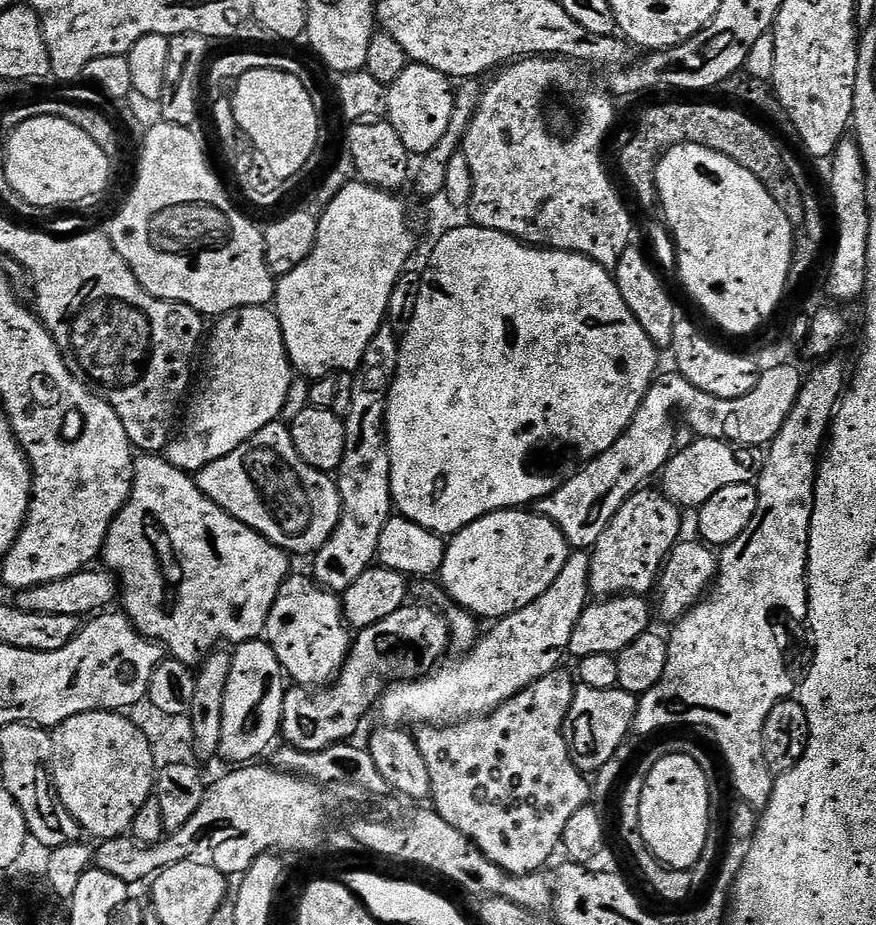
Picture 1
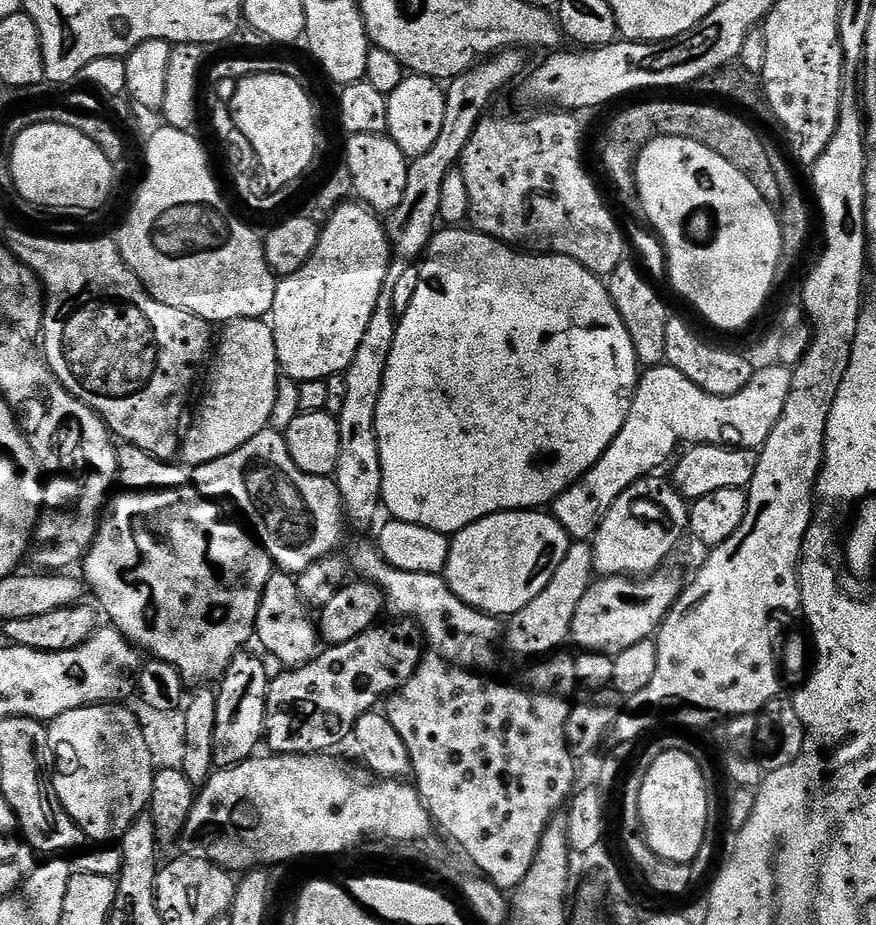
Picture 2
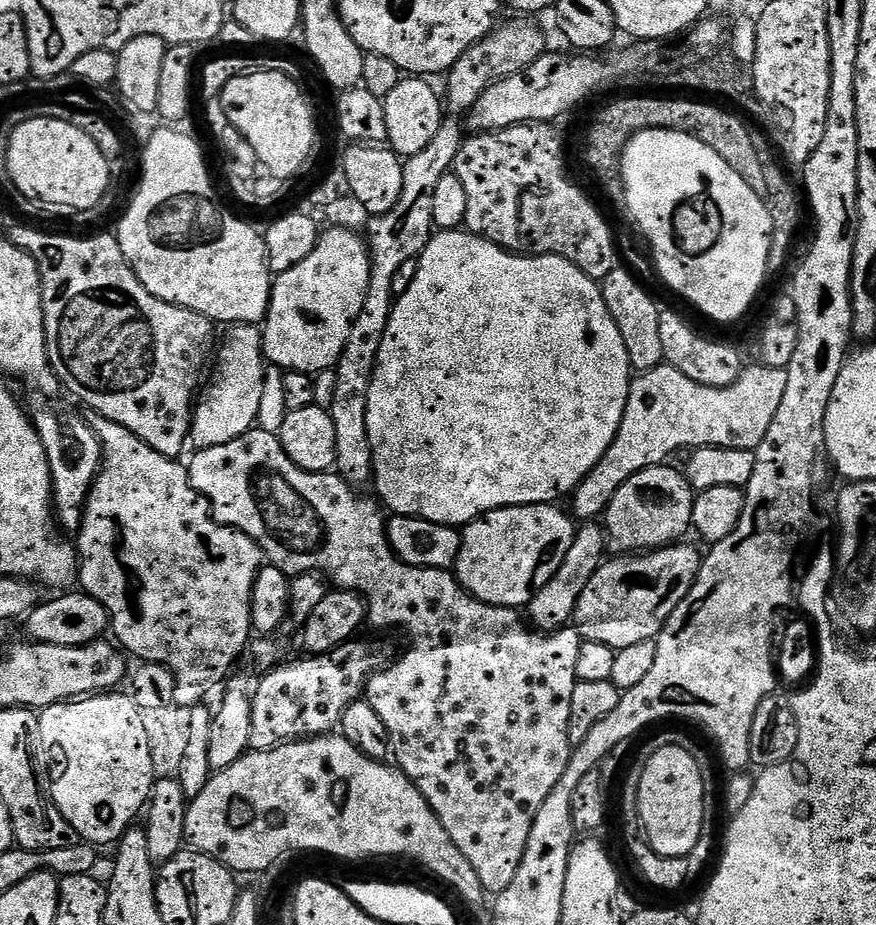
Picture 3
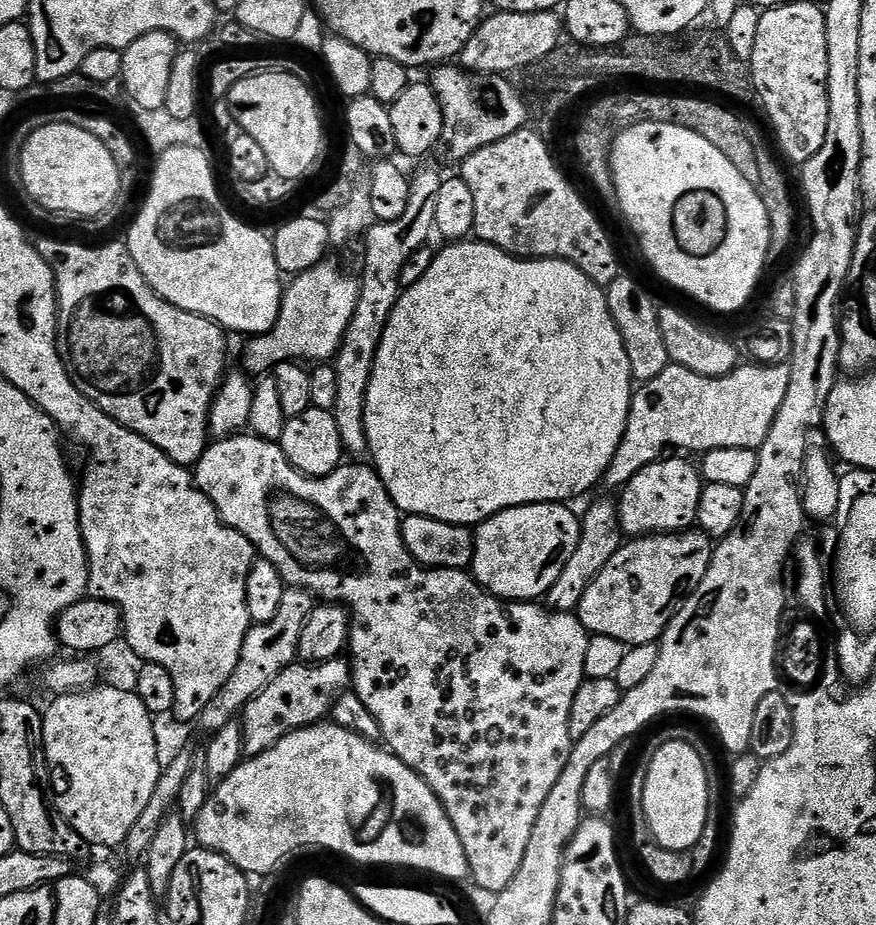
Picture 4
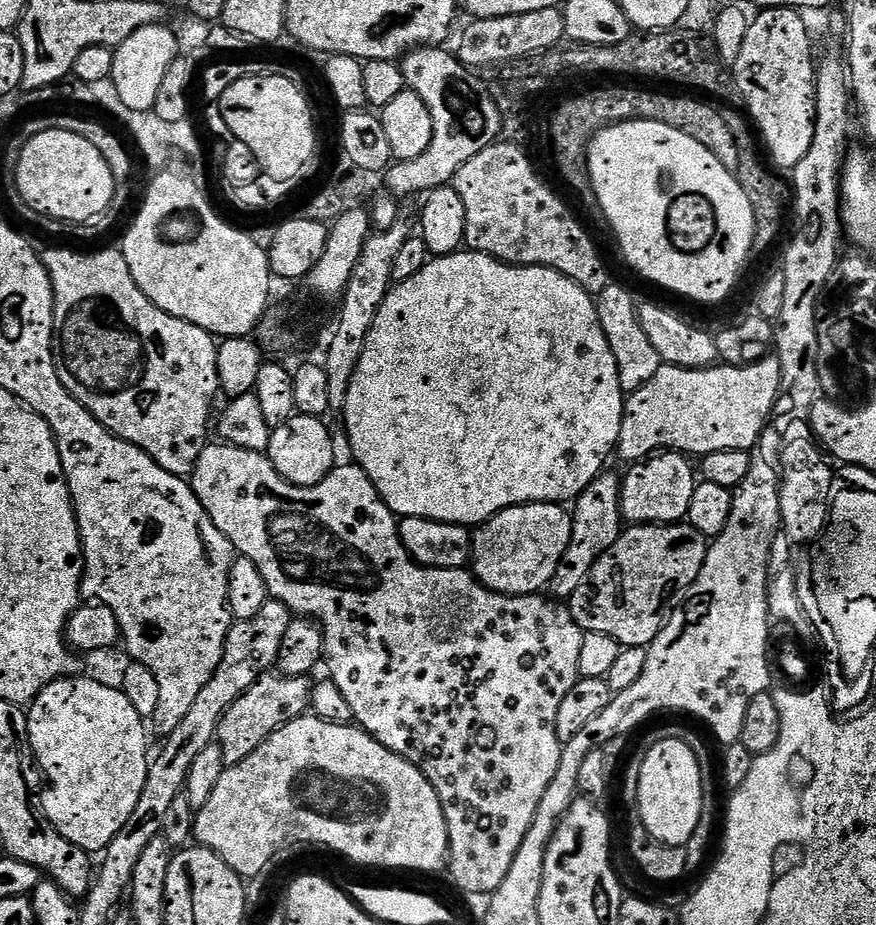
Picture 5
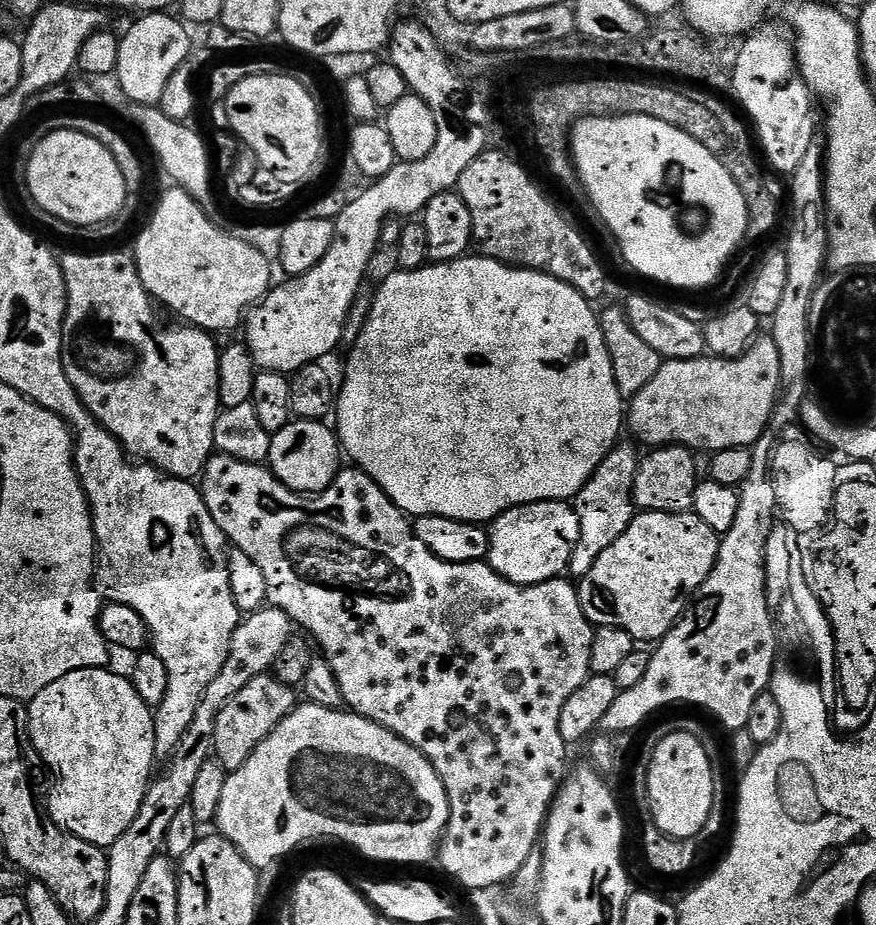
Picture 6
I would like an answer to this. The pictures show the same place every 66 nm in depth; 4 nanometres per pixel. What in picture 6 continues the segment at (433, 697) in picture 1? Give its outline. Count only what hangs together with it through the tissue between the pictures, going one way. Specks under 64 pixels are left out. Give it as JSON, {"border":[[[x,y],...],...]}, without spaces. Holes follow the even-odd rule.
{"border":[[[617,443],[616,447],[608,451],[608,457],[596,467],[586,486],[582,486],[582,490],[574,498],[574,507],[580,519],[580,537],[568,563],[568,572],[573,577],[584,577],[590,566],[598,562],[598,554],[602,554],[606,546],[618,542],[626,526],[630,526],[633,516],[637,515],[638,509],[632,499],[632,491],[642,456],[641,453],[636,453],[635,443],[624,443]]]}

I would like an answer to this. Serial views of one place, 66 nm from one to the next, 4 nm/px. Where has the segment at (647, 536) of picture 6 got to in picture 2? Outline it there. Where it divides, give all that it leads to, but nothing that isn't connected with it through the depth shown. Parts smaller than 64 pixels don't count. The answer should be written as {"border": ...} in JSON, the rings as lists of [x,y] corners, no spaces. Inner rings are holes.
{"border":[[[665,566],[650,576],[605,576],[593,579],[578,610],[574,610],[571,643],[586,652],[615,654],[634,646],[634,642],[653,639],[668,611],[684,593],[686,576],[676,568]]]}

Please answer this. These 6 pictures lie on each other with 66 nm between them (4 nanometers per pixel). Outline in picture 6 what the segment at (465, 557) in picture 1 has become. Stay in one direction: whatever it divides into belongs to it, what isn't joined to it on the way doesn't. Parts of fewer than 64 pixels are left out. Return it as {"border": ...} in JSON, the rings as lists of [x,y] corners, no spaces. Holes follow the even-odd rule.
{"border":[[[543,500],[503,512],[491,521],[487,534],[486,563],[499,576],[521,586],[541,584],[568,572],[568,563],[580,537],[580,519],[571,503]]]}

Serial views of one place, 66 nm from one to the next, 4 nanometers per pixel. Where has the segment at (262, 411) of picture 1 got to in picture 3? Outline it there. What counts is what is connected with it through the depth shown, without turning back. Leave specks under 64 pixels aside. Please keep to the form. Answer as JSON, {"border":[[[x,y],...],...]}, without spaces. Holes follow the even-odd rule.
{"border":[[[238,324],[229,327],[227,332],[228,337],[221,348],[219,345],[211,369],[212,385],[203,389],[194,408],[190,440],[197,449],[234,442],[234,438],[251,432],[258,424],[258,408],[262,406],[266,371],[264,333],[255,324]]]}

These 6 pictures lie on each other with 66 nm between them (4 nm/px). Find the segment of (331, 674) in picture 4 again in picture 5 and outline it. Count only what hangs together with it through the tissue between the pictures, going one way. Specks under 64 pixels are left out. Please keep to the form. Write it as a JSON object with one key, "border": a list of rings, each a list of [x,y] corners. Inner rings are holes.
{"border":[[[273,670],[264,673],[258,682],[254,682],[254,686],[250,686],[250,690],[246,690],[246,694],[242,694],[242,698],[234,702],[234,706],[230,706],[230,710],[226,712],[220,723],[218,743],[224,750],[225,761],[229,765],[242,762],[250,754],[254,754],[254,750],[258,750],[258,746],[262,746],[262,742],[266,742],[266,738],[270,738],[270,734],[275,732],[280,725],[305,715],[312,703],[314,684],[310,681],[308,676],[285,676],[283,672]]]}

